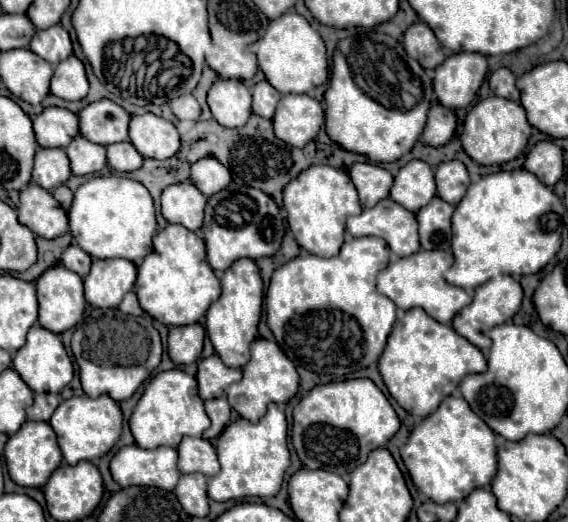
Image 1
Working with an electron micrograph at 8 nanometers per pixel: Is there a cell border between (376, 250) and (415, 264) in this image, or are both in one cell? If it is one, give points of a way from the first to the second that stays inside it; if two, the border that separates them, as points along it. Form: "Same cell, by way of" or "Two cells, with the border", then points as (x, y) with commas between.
Two cells, with the border (392, 258), (390, 263), (386, 265), (386, 268), (378, 273), (376, 289), (377, 292), (393, 300), (399, 311)

